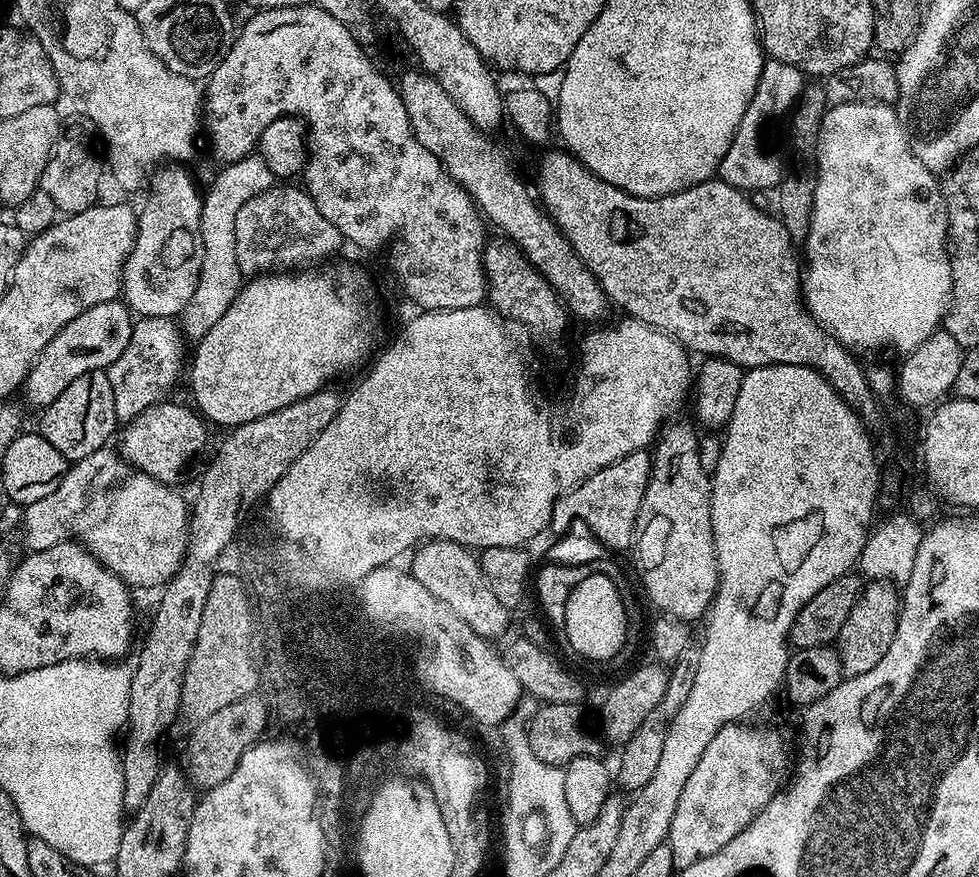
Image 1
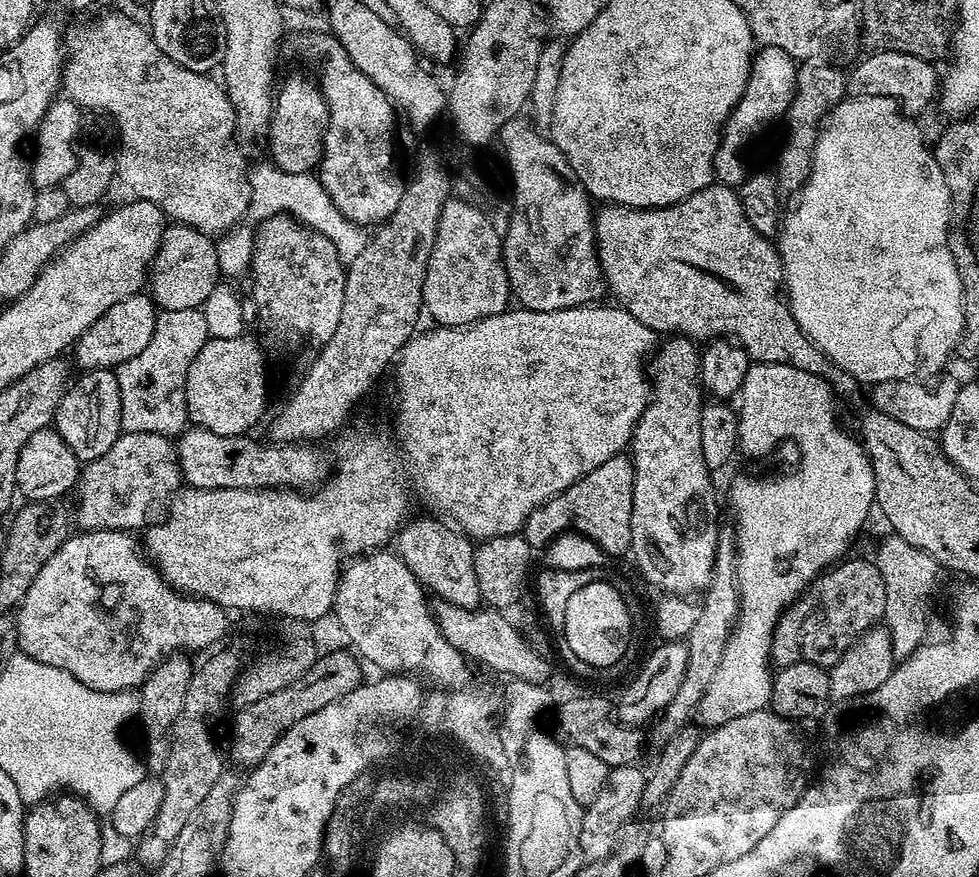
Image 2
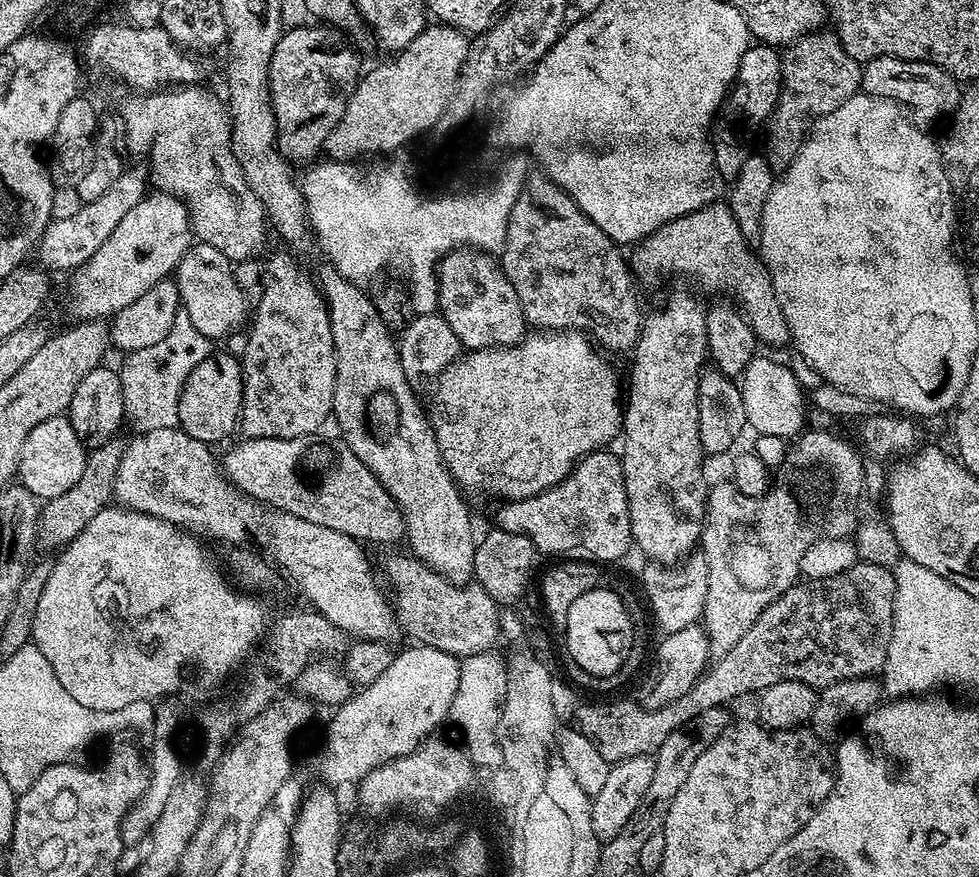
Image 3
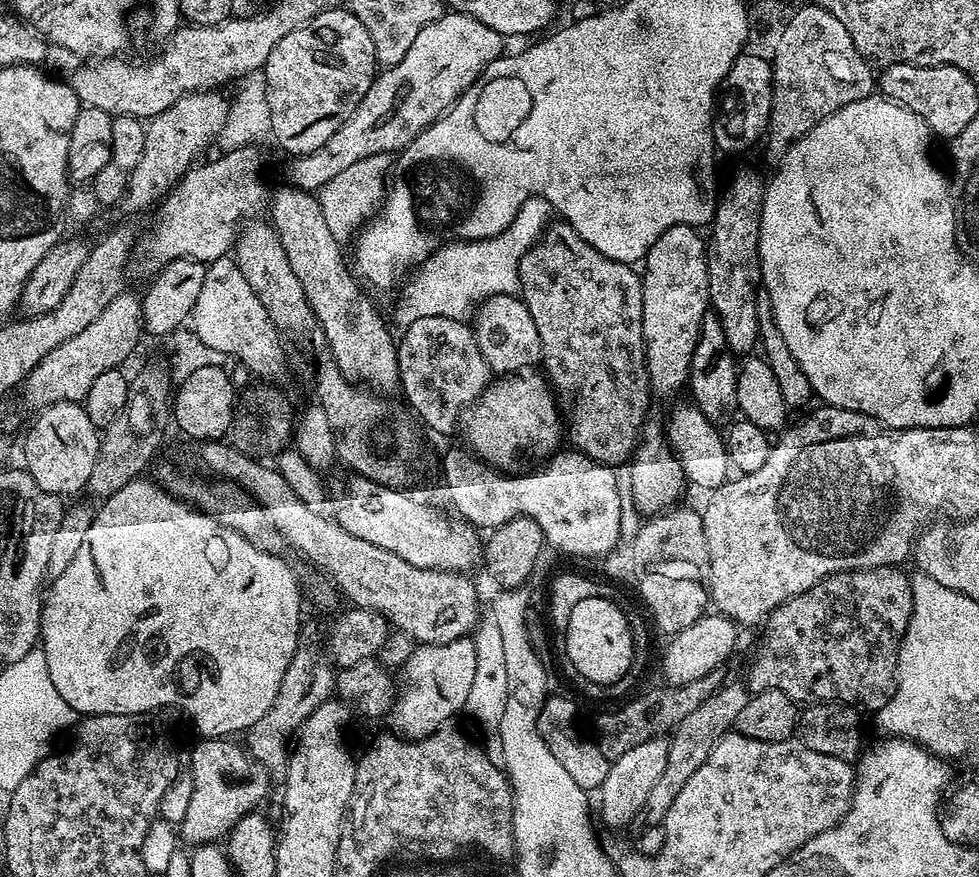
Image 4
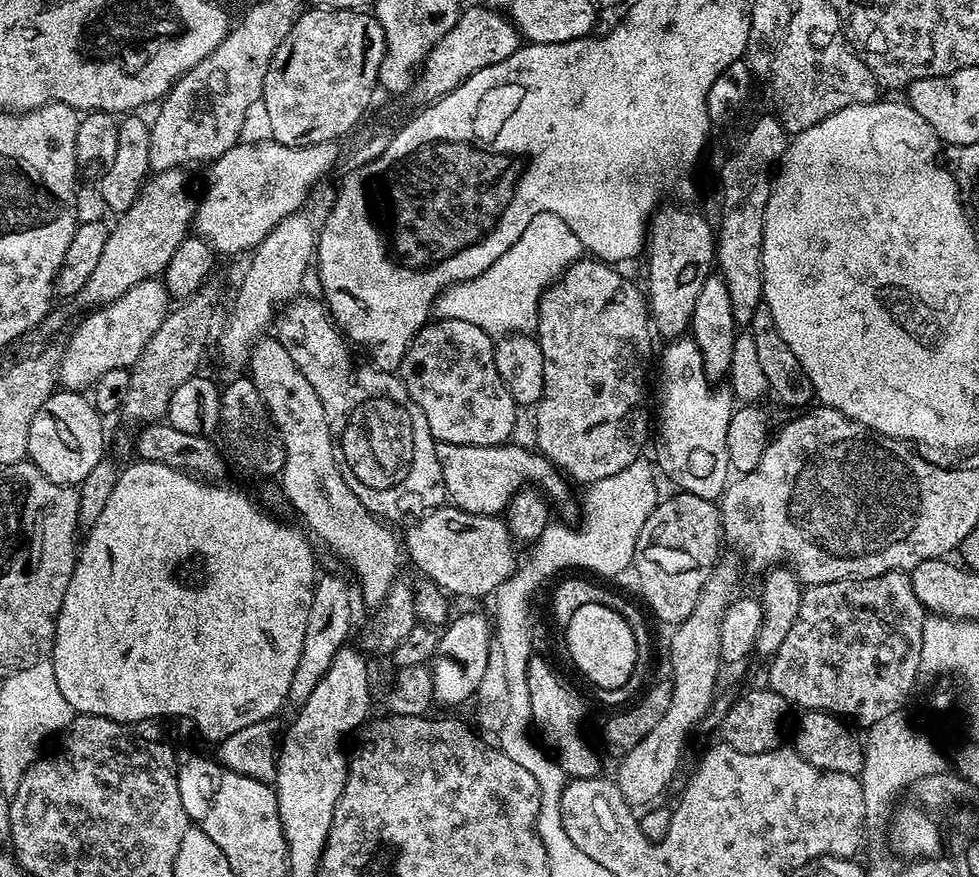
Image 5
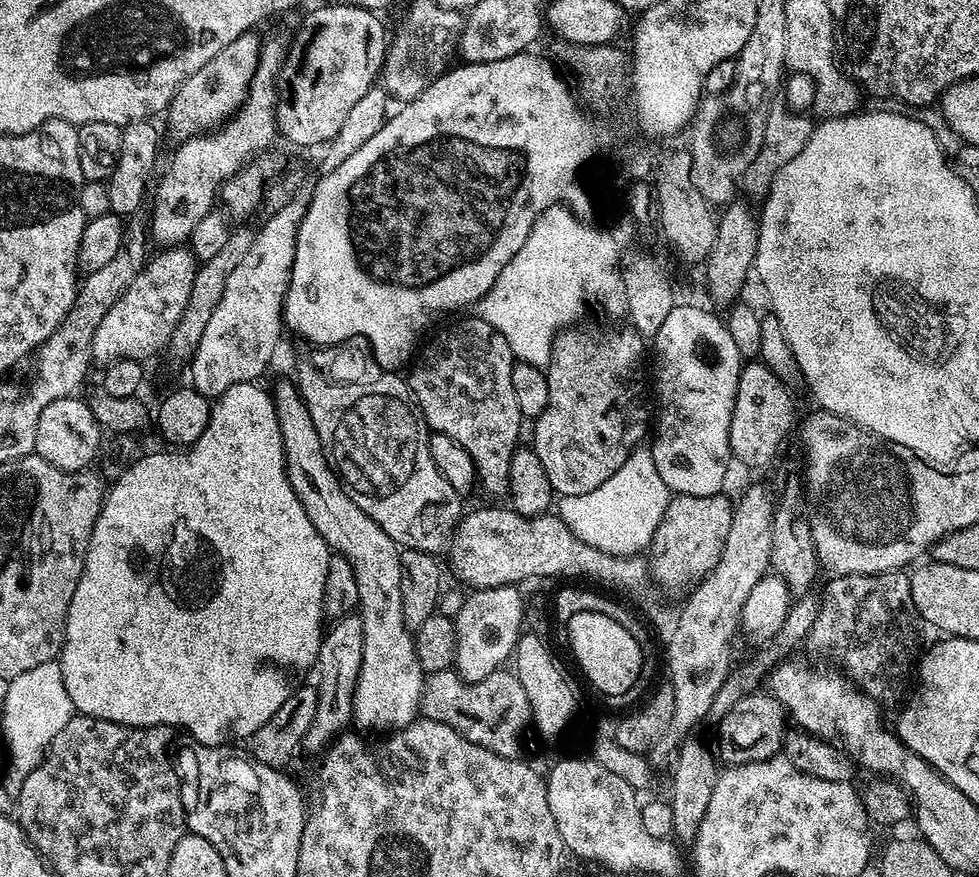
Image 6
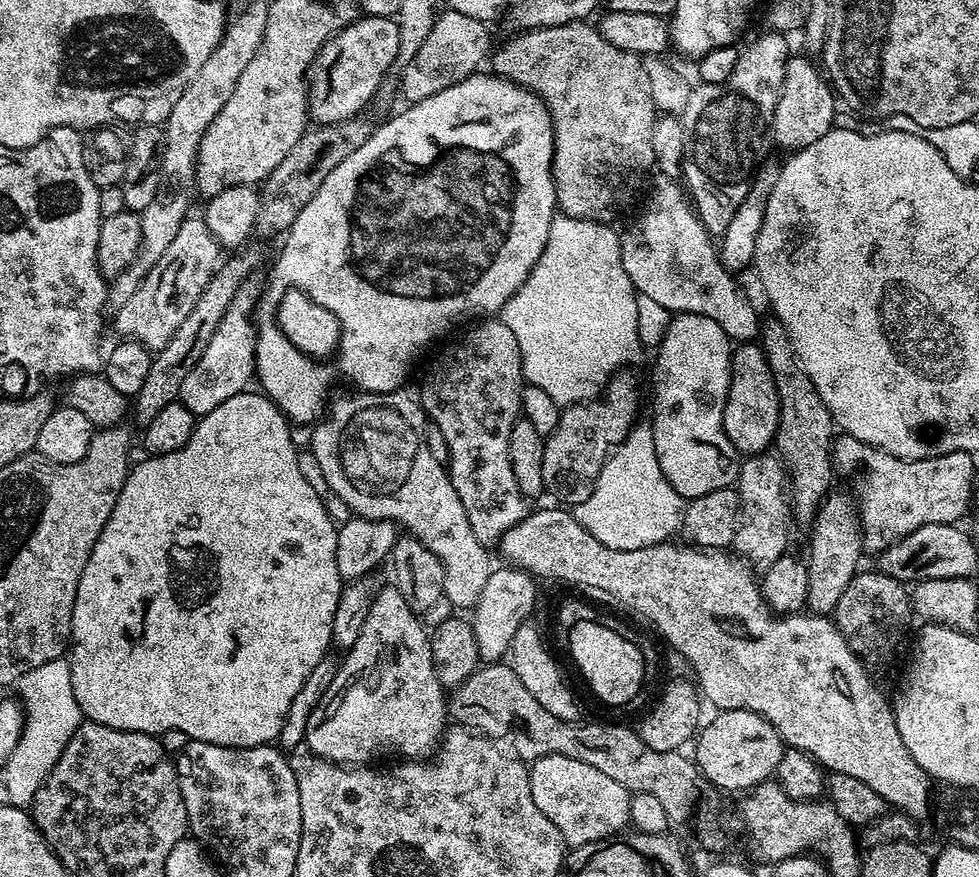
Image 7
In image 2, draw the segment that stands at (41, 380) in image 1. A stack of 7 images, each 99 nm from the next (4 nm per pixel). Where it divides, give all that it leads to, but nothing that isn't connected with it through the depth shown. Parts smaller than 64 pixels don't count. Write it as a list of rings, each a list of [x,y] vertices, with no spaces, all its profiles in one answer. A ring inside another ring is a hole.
[[[137,294],[130,298],[122,298],[115,306],[110,306],[98,322],[94,322],[85,330],[74,345],[76,364],[80,370],[94,368],[111,368],[116,370],[120,364],[127,362],[149,345],[154,335],[155,320],[158,308],[151,295]]]

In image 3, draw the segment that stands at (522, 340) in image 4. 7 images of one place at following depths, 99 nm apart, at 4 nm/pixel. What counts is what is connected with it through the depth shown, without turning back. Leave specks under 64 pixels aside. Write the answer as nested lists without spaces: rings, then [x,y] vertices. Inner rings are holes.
[[[467,246],[449,252],[438,265],[440,281],[439,315],[450,322],[450,330],[458,334],[465,349],[509,348],[518,344],[526,335],[526,321],[522,302],[510,286],[510,278],[500,269],[495,255]]]

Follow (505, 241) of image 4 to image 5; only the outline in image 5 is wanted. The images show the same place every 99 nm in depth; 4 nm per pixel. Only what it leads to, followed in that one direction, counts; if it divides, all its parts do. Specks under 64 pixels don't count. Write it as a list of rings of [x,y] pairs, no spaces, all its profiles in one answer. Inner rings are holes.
[[[539,212],[537,216],[530,218],[526,230],[522,230],[522,238],[518,238],[518,242],[514,242],[514,246],[510,246],[510,250],[506,250],[506,254],[502,254],[502,258],[498,258],[485,272],[472,280],[463,280],[445,288],[436,298],[435,315],[442,320],[471,322],[473,326],[486,330],[496,338],[509,334],[531,333],[536,327],[542,294],[575,260],[581,259],[581,256],[582,249],[574,230],[570,230],[570,226],[566,226],[566,222],[558,218],[558,214]]]

